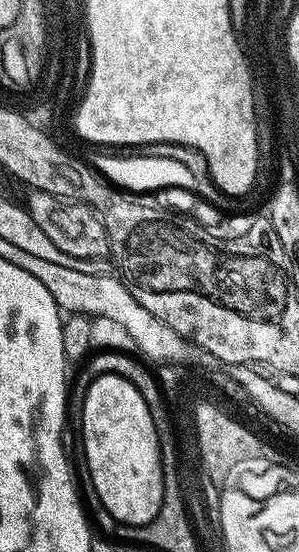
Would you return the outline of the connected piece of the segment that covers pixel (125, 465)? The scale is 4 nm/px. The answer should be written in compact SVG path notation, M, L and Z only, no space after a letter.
M100 374L87 383L84 407L80 410L80 434L84 437L82 460L88 466L90 480L94 484L95 501L121 527L145 526L158 516L163 500L163 464L161 462L162 436L155 428L146 408L146 400L130 380L117 374Z

